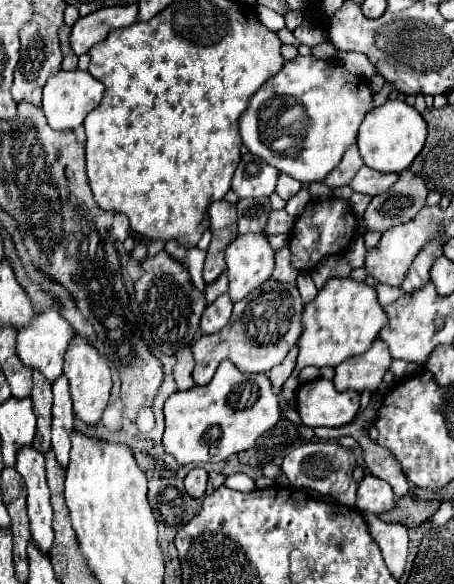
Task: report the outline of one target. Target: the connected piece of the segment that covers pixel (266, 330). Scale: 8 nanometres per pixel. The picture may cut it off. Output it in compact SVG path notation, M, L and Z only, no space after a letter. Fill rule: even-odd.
M274 279L266 281L254 293L250 293L250 297L234 303L232 317L224 329L220 329L214 335L202 335L198 341L194 341L194 345L190 347L196 361L192 371L194 383L208 385L220 361L224 359L230 359L242 373L268 373L274 365L284 361L286 353L298 341L302 331L302 323L300 323L302 309L304 309L304 301L292 283L280 283ZM266 293L270 293L270 305L266 305L260 317L254 317L254 305L260 303L262 295Z

